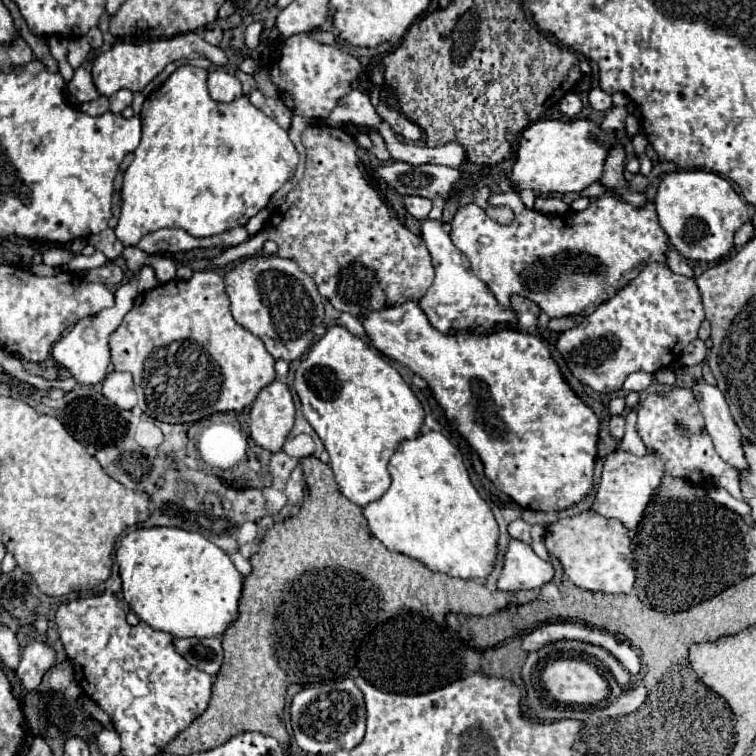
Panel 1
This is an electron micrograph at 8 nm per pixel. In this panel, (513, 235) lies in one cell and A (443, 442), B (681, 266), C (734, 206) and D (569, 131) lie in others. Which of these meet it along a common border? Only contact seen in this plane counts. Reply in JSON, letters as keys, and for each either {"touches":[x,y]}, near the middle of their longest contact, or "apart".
{"A":"apart","B":{"touches":[665,253]},"C":{"touches":[659,223]},"D":{"touches":[522,200]}}

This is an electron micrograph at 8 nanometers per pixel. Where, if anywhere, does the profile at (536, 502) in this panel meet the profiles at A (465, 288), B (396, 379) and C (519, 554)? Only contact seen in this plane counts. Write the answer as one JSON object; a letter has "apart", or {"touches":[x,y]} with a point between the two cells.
{"A":{"touches":[435,327]},"B":{"touches":[376,348]},"C":"apart"}

